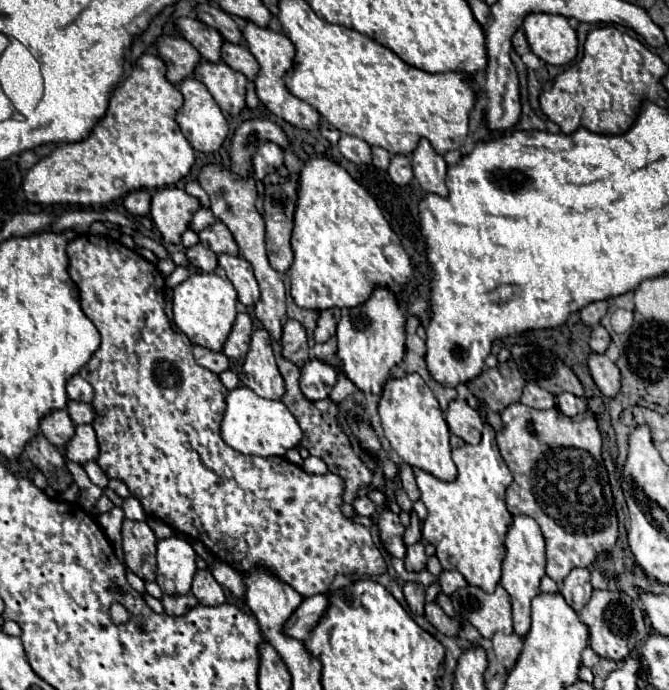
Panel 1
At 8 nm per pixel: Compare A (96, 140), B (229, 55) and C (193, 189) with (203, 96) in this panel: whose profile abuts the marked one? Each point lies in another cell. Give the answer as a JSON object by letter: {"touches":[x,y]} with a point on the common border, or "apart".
{"A":{"touches":[177,122]},"B":"apart","C":"apart"}

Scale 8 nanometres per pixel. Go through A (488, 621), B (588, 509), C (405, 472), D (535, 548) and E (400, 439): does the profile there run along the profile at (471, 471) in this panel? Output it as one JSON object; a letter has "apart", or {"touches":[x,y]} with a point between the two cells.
{"A":{"touches":[483,589]},"B":{"touches":[509,472]},"C":{"touches":[417,485]},"D":{"touches":[505,549]},"E":{"touches":[437,477]}}

